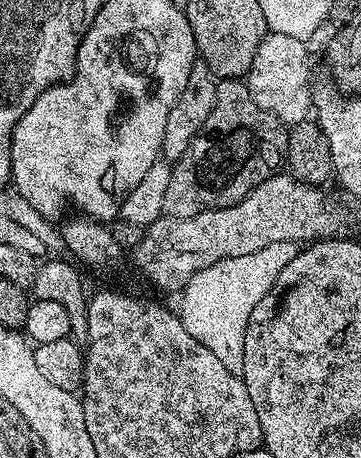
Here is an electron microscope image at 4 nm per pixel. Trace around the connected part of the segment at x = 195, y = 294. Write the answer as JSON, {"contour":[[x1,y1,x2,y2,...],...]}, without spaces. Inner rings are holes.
{"contour":[[274,243,257,253,249,253,245,257,233,257,217,261,217,265,209,265,209,269,201,269,182,288,183,311,181,318,185,329,225,365,225,369,239,373,245,361,245,329,249,325,249,317,253,309,257,309,257,301,269,293,269,289,277,281,281,269,289,265,295,255,296,244]]}

